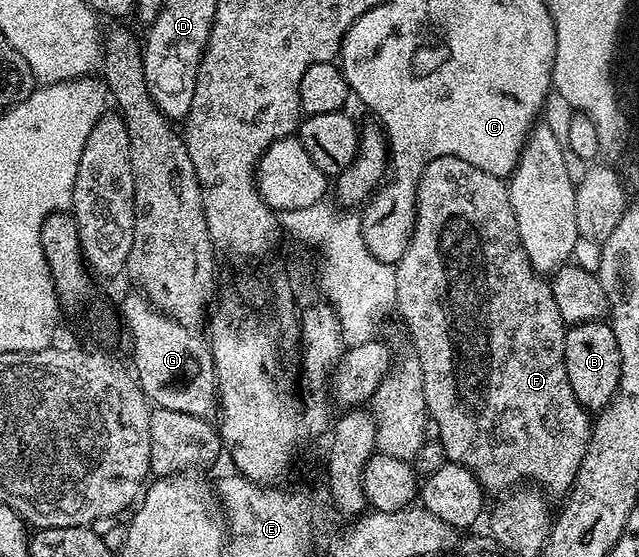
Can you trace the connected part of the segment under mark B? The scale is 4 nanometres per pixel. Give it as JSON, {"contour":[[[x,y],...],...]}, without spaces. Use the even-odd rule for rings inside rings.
{"contour":[[[611,322],[571,324],[564,333],[564,364],[570,389],[574,389],[574,397],[578,397],[584,410],[589,413],[603,411],[618,389],[622,369],[618,341],[612,332]]]}

